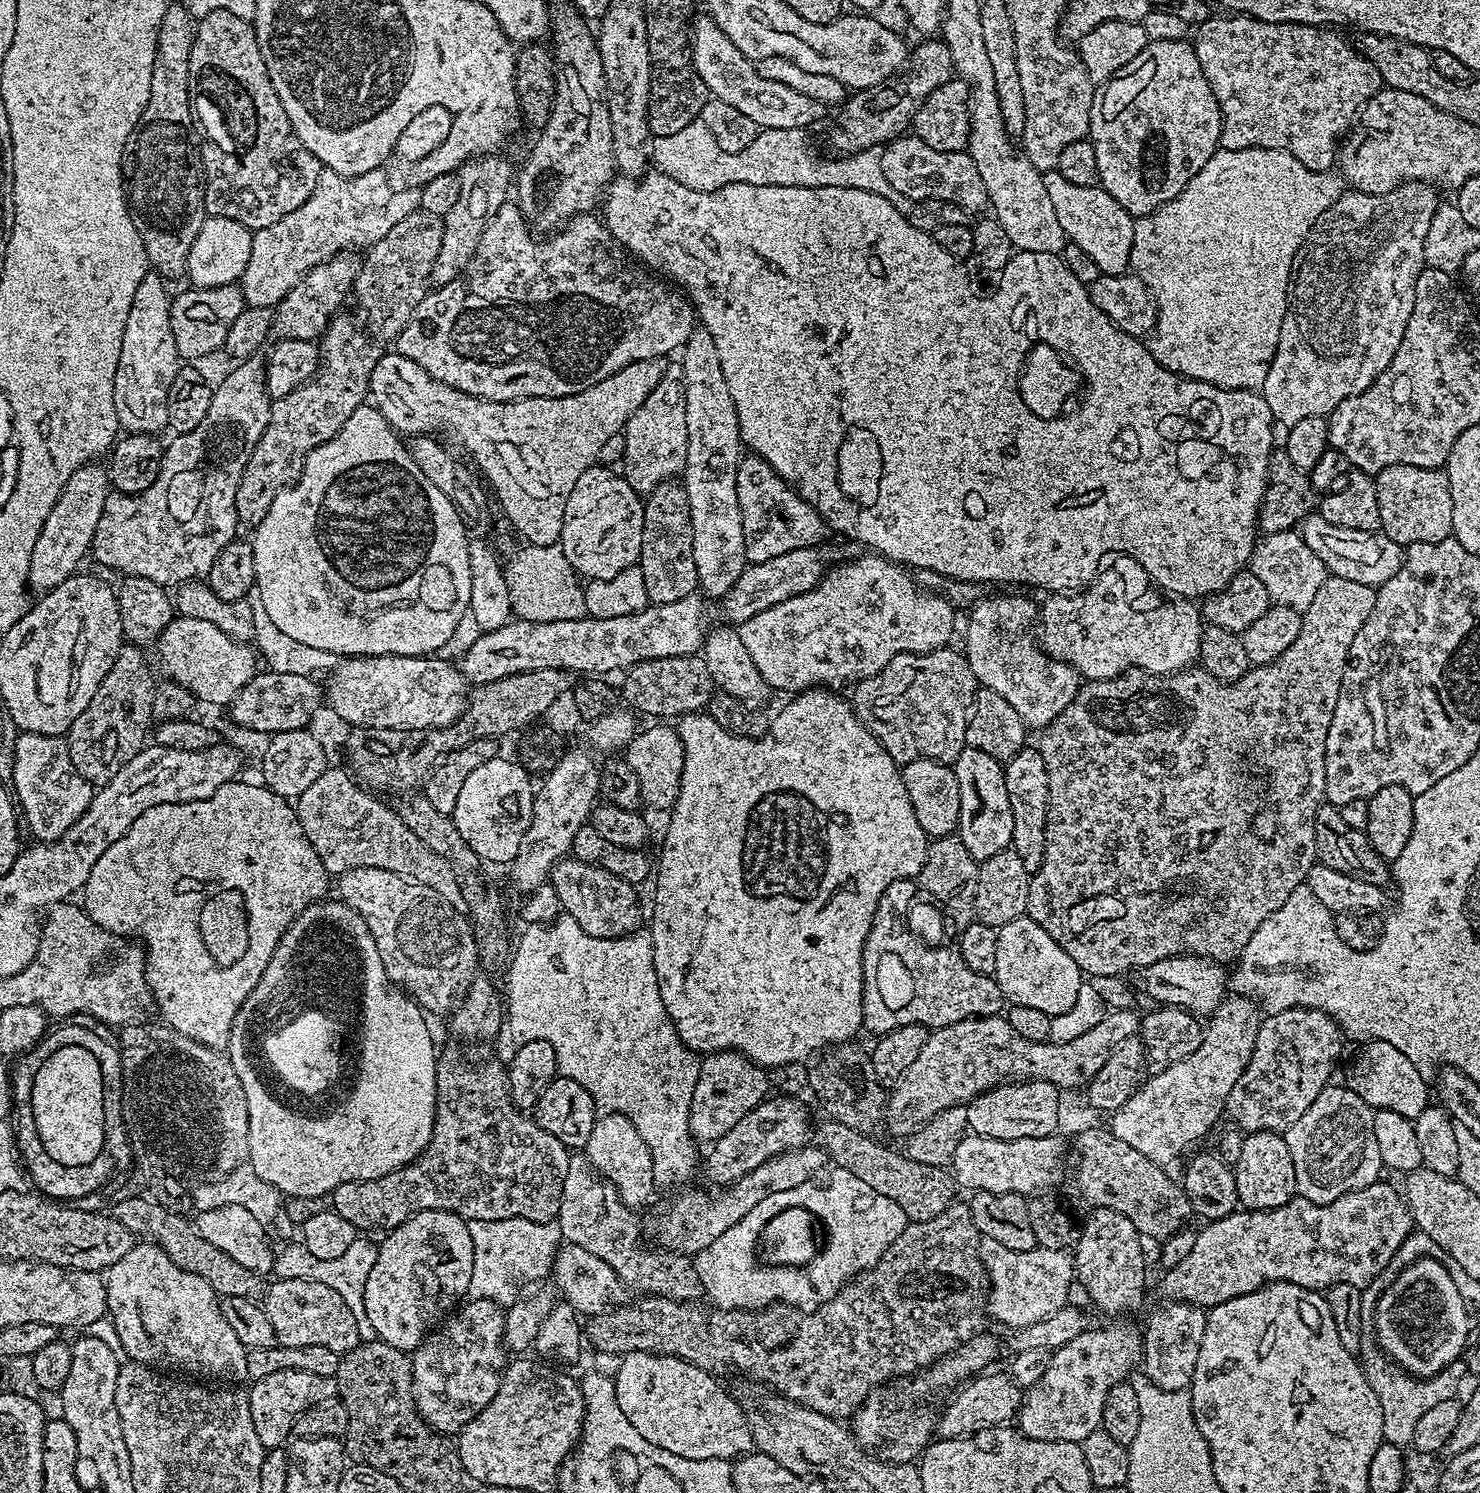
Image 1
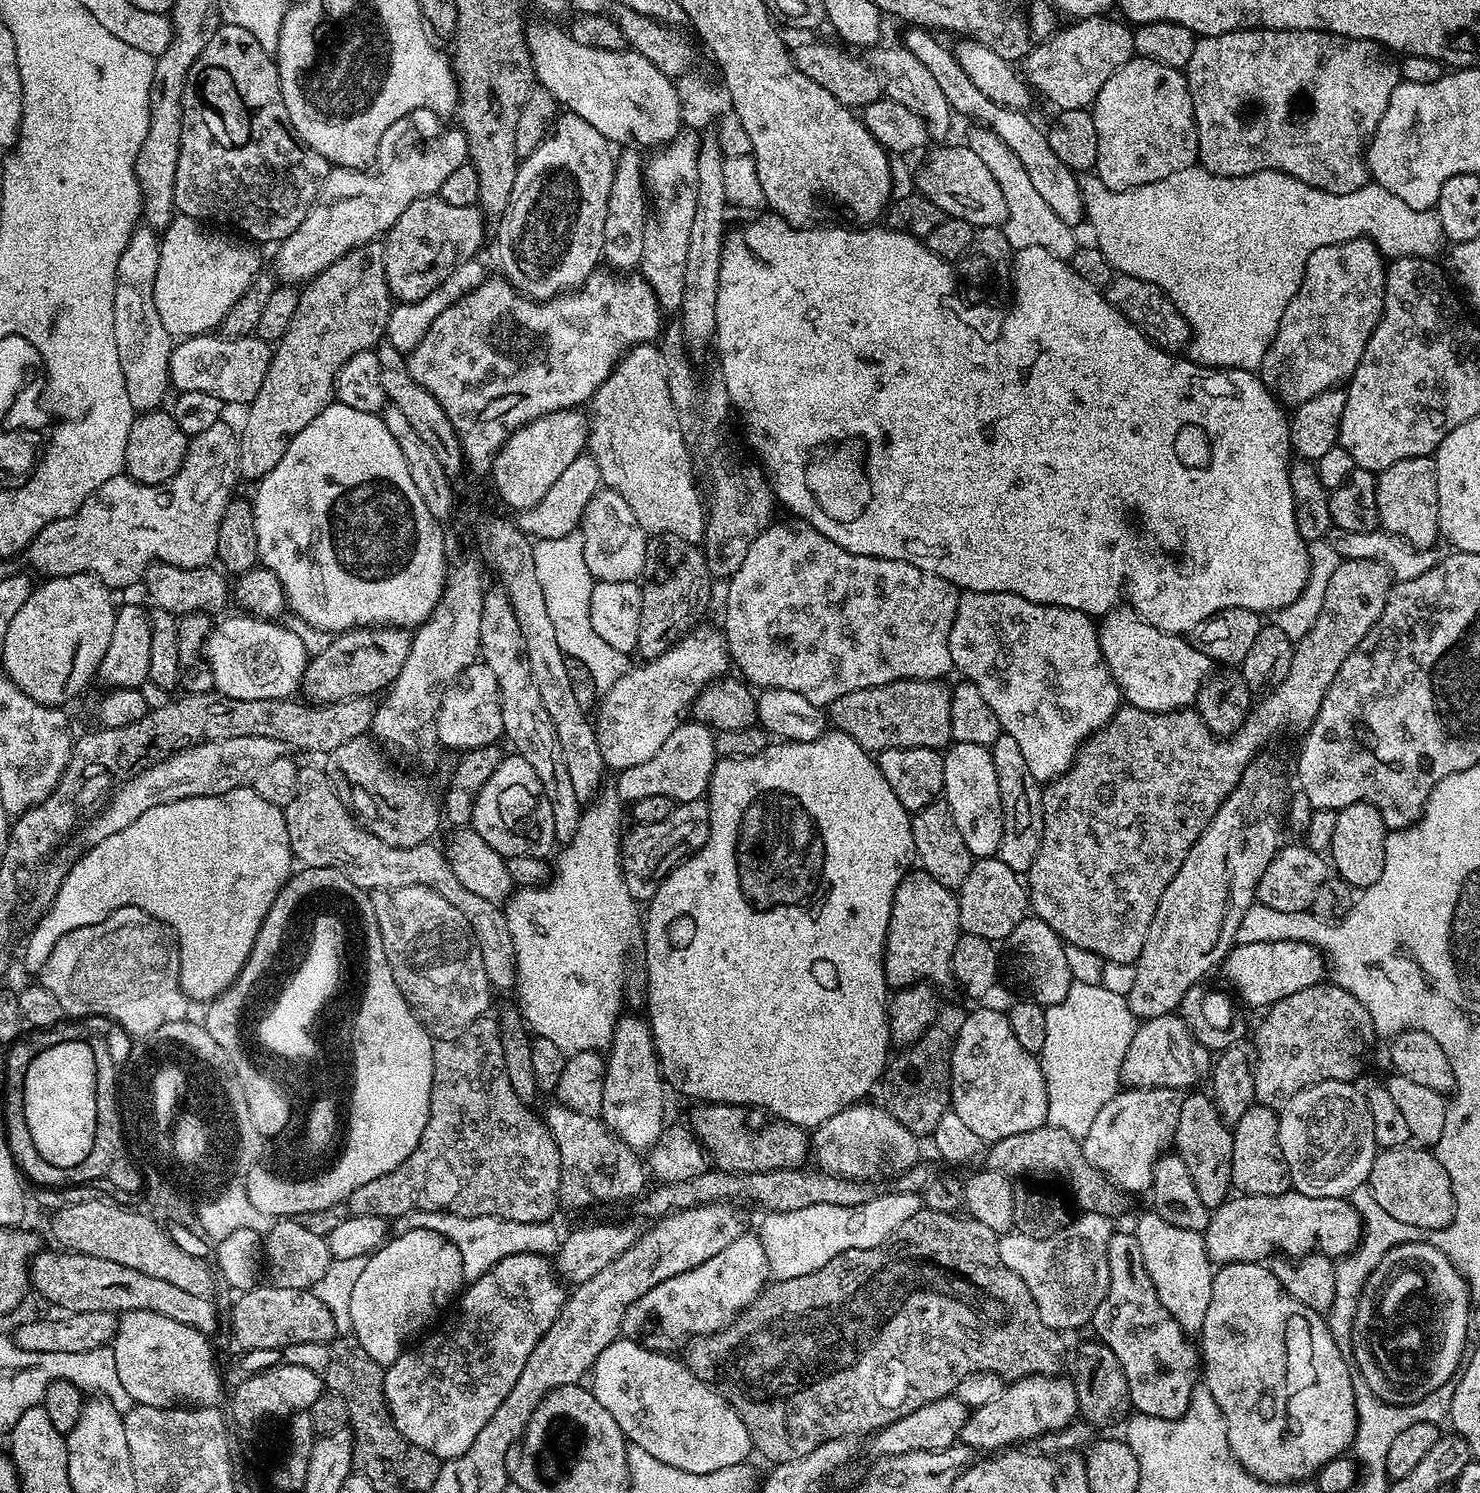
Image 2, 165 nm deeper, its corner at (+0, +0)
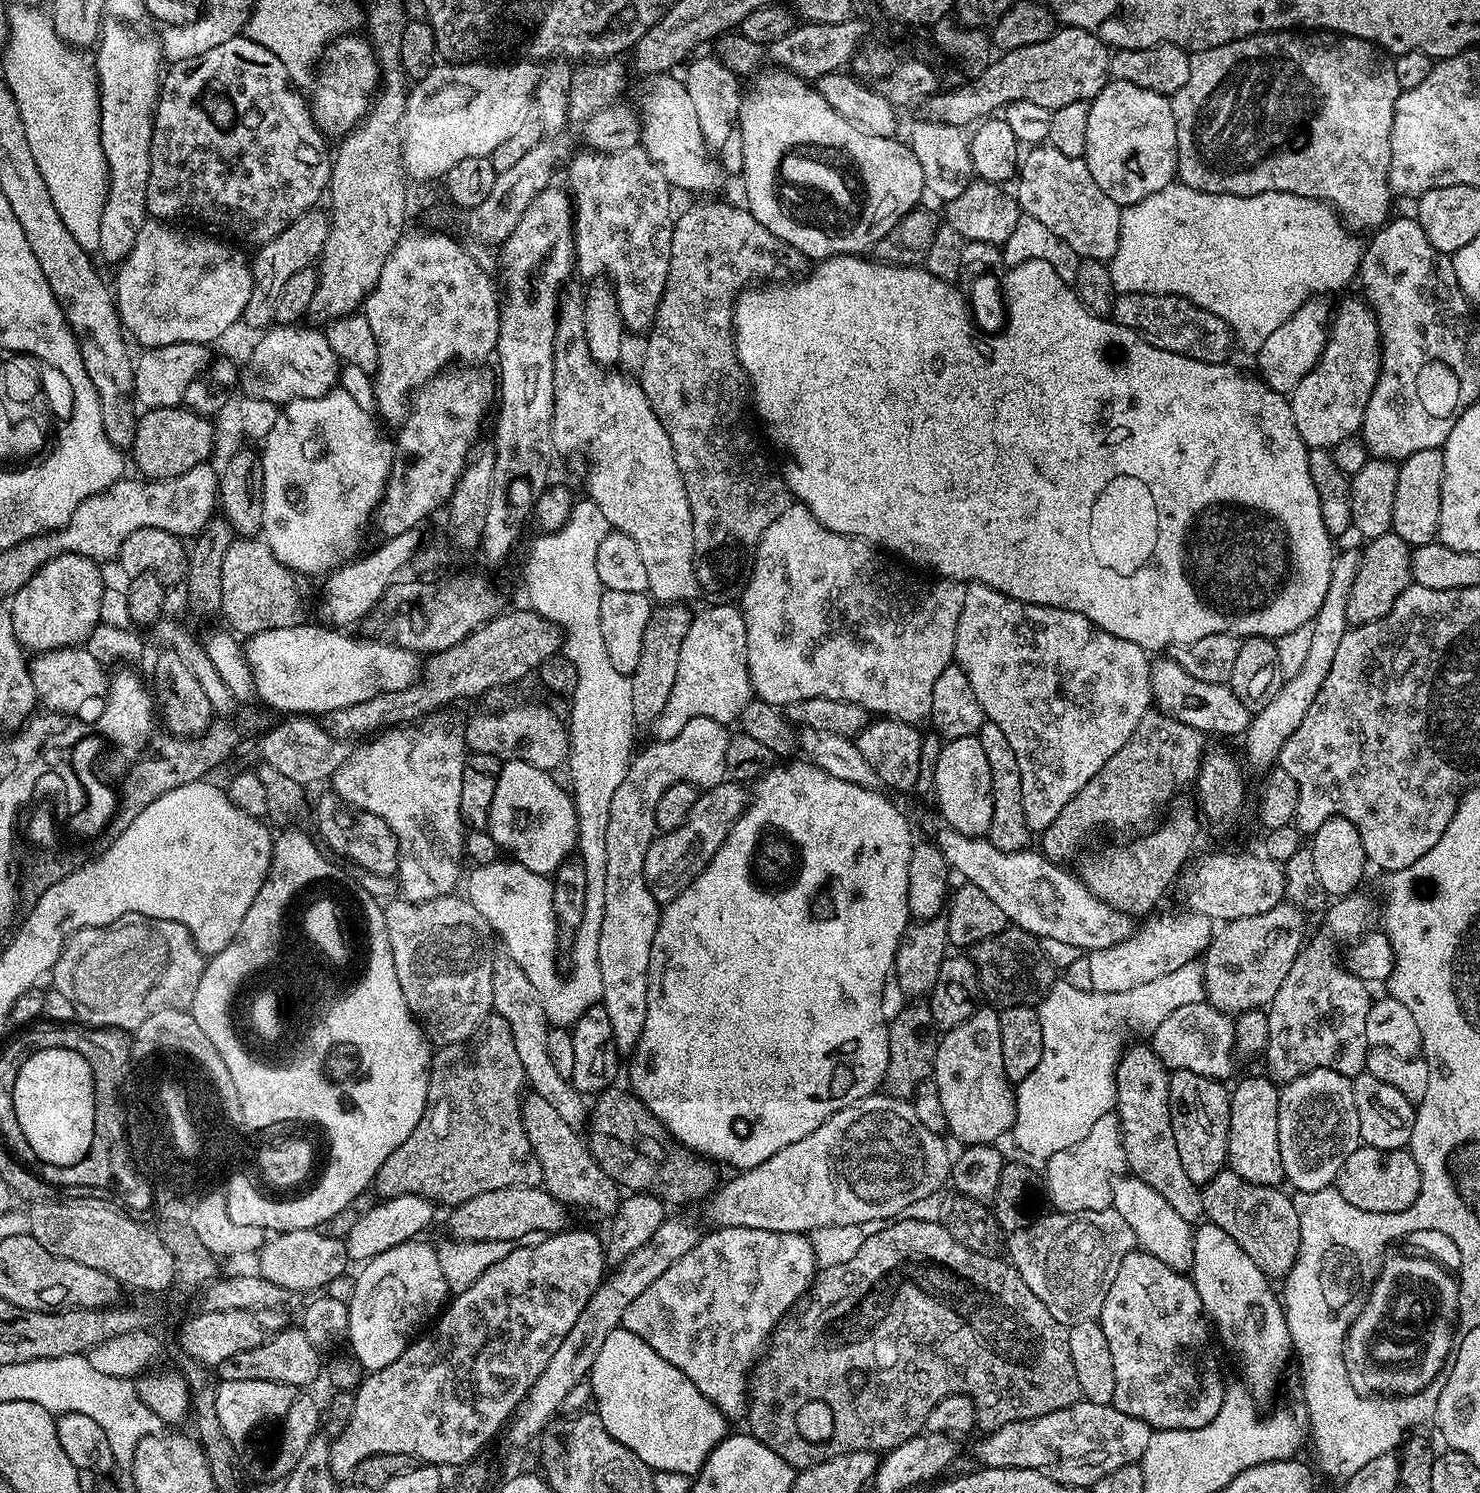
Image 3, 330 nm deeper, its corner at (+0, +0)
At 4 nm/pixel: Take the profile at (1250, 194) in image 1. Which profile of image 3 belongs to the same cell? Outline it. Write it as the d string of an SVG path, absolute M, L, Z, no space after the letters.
M1173 182L1168 184L1162 190L1158 190L1158 194L1150 194L1150 198L1142 198L1142 202L1134 202L1127 205L1120 214L1120 233L1118 234L1118 250L1114 250L1111 260L1107 261L1110 277L1113 279L1113 285L1117 293L1122 292L1149 292L1150 294L1162 294L1163 296L1181 296L1190 301L1194 306L1198 306L1202 310L1210 310L1210 314L1218 314L1218 318L1222 318L1222 322L1226 322L1234 333L1234 340L1237 345L1240 344L1248 351L1248 354L1254 354L1262 346L1262 342L1266 342L1266 338L1270 338L1270 334L1274 334L1274 330L1278 330L1278 326L1282 326L1282 322L1286 322L1286 318L1290 318L1290 314L1294 314L1294 310L1298 310L1298 306L1305 304L1307 300L1313 299L1317 294L1328 294L1324 292L1336 292L1339 288L1344 288L1348 283L1357 279L1360 271L1360 260L1364 257L1365 245L1360 244L1359 235L1353 234L1348 225L1340 219L1335 208L1330 204L1323 204L1320 200L1311 200L1310 198L1302 198L1296 194L1286 194L1285 192L1267 192L1266 194L1254 194L1253 196L1235 196L1234 194L1206 194L1202 190L1194 190L1190 186Z

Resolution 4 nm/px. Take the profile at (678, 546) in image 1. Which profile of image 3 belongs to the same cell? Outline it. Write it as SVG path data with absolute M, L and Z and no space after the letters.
M666 604L653 611L650 622L646 626L646 635L642 637L642 658L638 658L638 666L631 674L634 690L634 714L641 725L651 725L662 714L666 706L666 698L670 698L670 690L674 690L674 682L678 678L678 658L682 654L682 642L686 642L686 630L690 630L693 613L687 612L684 604Z

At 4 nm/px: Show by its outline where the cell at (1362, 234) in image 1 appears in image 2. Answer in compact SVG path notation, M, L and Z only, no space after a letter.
M1367 238L1322 246L1310 254L1298 294L1294 294L1290 306L1286 306L1286 314L1282 314L1282 322L1278 322L1274 342L1270 350L1266 350L1266 358L1262 358L1258 369L1260 380L1281 405L1301 404L1351 380L1384 309L1385 271L1385 257Z

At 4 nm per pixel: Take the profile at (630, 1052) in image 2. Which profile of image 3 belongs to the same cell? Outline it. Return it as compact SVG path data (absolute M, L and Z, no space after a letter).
M690 718L686 726L674 738L669 740L653 739L644 749L637 751L632 763L626 770L626 778L622 778L622 786L614 790L614 798L610 798L610 823L606 826L606 894L604 895L604 913L602 914L602 930L598 938L598 966L602 970L602 986L604 999L602 1007L610 1014L610 1026L614 1029L612 1041L617 1053L630 1054L638 1046L638 1038L642 1038L642 1030L646 1022L646 1006L648 1005L648 967L650 966L650 950L654 946L654 934L658 930L662 906L650 894L644 877L644 859L646 850L650 850L652 841L658 835L654 810L658 806L658 798L670 790L678 782L696 785L697 789L715 788L725 783L727 764L726 748L730 732L725 725L714 722L710 718Z

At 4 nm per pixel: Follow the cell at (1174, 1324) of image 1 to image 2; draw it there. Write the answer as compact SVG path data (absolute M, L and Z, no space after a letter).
M1145 1210L1136 1220L1134 1235L1138 1250L1142 1250L1142 1262L1154 1282L1158 1302L1178 1322L1186 1334L1198 1334L1206 1322L1206 1306L1210 1306L1213 1265L1208 1259L1204 1238L1194 1230L1182 1230L1180 1226L1170 1226L1166 1218L1158 1213Z

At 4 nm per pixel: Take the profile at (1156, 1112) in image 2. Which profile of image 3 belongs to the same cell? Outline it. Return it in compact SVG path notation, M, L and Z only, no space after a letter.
M1115 1111L1102 1114L1090 1134L1066 1150L1047 1157L1044 1168L1044 1188L1051 1207L1057 1212L1106 1210L1112 1206L1112 1181L1125 1175L1128 1163L1124 1140L1120 1137L1120 1117Z

